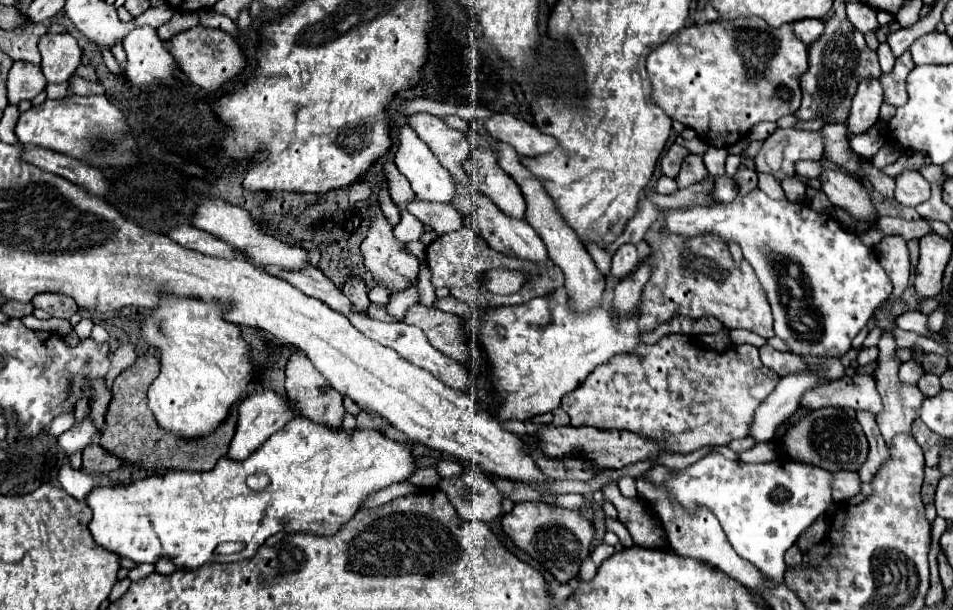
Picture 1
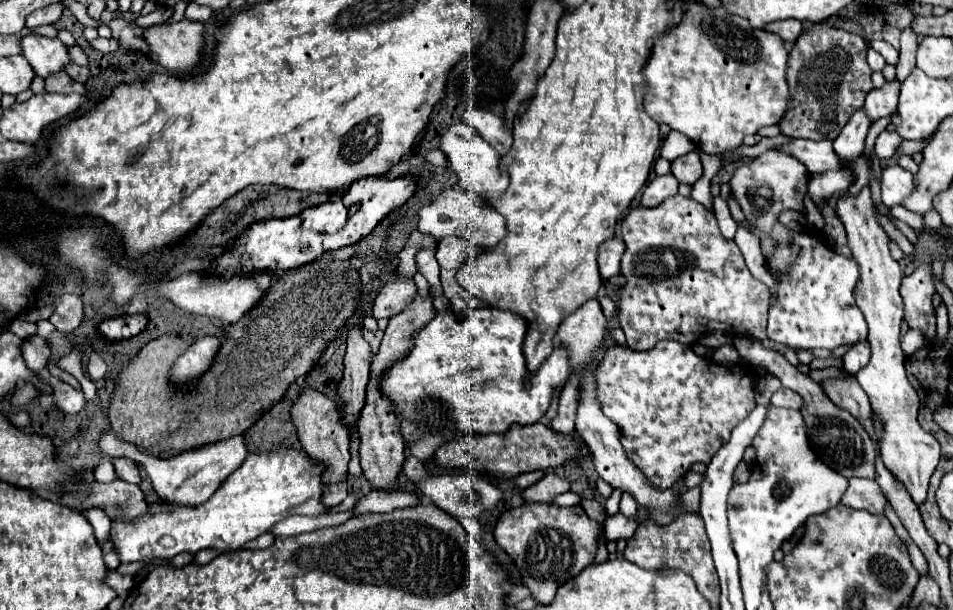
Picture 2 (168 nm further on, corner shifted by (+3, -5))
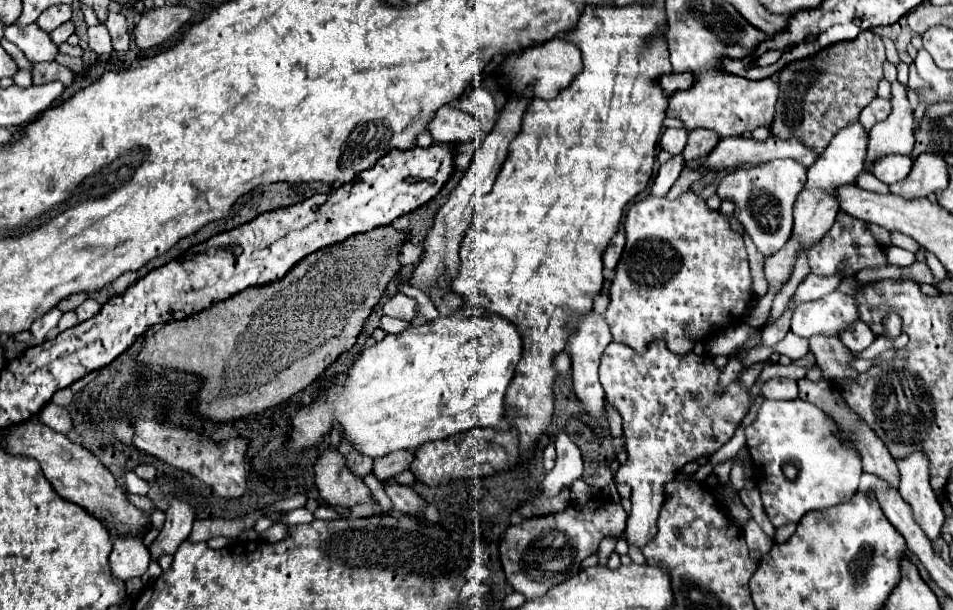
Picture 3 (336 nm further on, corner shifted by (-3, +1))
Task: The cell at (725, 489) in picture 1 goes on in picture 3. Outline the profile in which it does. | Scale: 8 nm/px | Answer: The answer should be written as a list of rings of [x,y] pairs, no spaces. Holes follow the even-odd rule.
[[[800,399],[762,401],[756,419],[744,429],[744,433],[752,457],[754,483],[760,489],[766,515],[774,527],[780,527],[788,521],[798,523],[808,511],[834,507],[842,501],[848,501],[858,491],[862,461],[858,461],[858,453],[854,453],[850,441],[842,441],[842,437],[838,437],[838,425],[834,425],[834,421],[830,421],[830,417],[826,417],[826,413],[822,413],[822,409],[816,405]]]

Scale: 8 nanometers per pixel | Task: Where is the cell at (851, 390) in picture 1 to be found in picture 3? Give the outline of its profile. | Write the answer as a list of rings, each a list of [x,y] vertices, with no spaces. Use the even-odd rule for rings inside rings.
[[[774,377],[762,385],[760,395],[766,399],[796,399],[798,397],[798,385],[794,379]]]

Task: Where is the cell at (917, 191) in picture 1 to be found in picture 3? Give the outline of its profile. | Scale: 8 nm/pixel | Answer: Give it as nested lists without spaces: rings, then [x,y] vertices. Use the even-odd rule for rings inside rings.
[[[884,155],[874,163],[872,175],[876,179],[880,179],[882,183],[890,185],[896,181],[902,181],[912,167],[912,159],[910,157],[902,157],[902,155]]]

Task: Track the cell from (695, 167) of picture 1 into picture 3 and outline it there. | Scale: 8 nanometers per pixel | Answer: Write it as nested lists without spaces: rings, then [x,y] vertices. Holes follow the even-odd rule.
[[[696,129],[696,131],[690,131],[688,133],[688,141],[686,141],[686,147],[684,147],[684,159],[690,161],[690,159],[696,159],[696,157],[704,157],[708,155],[714,145],[720,141],[718,133],[710,131],[710,129]]]

